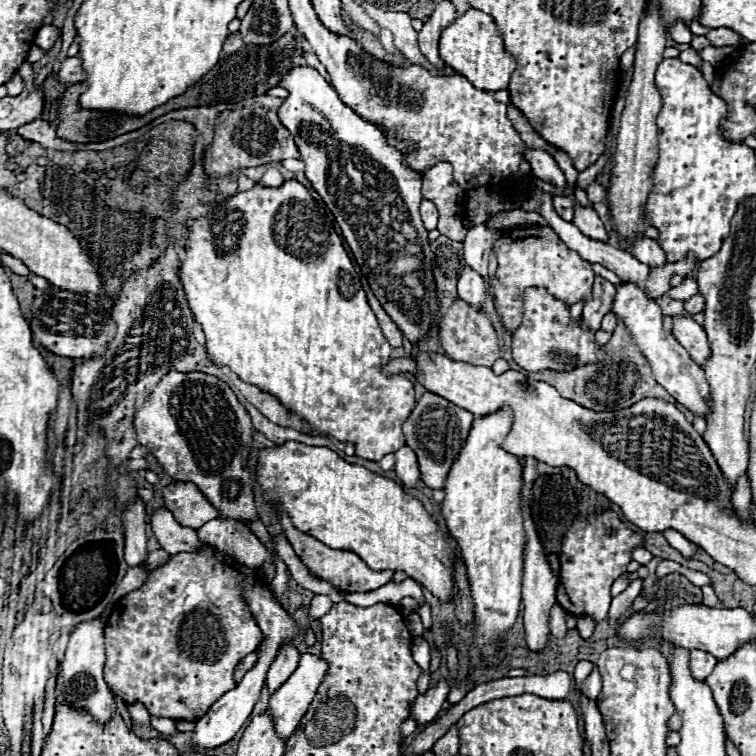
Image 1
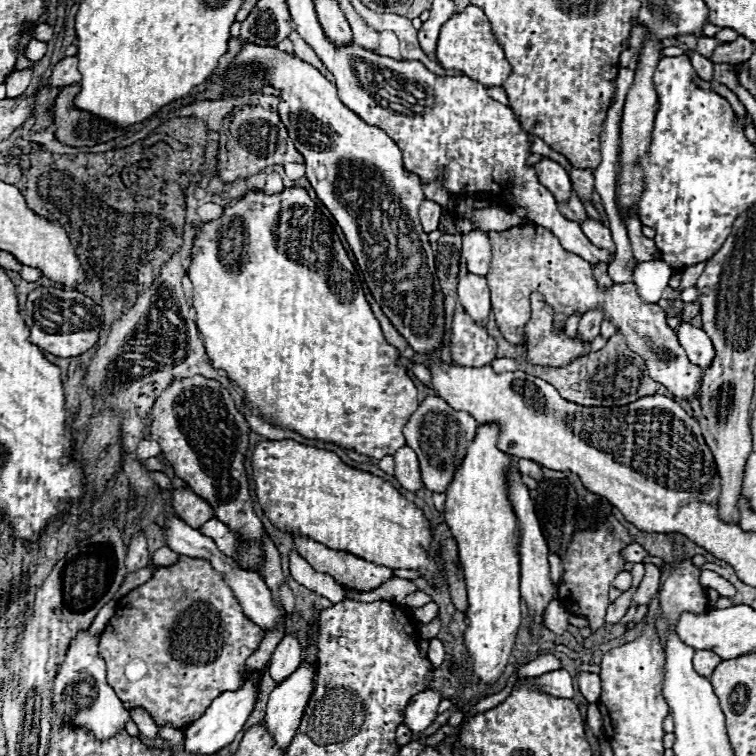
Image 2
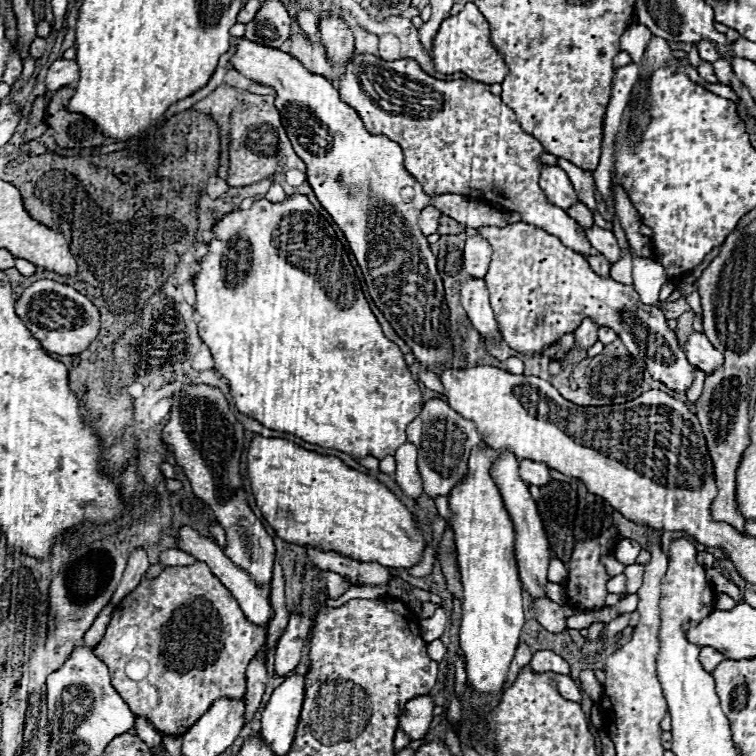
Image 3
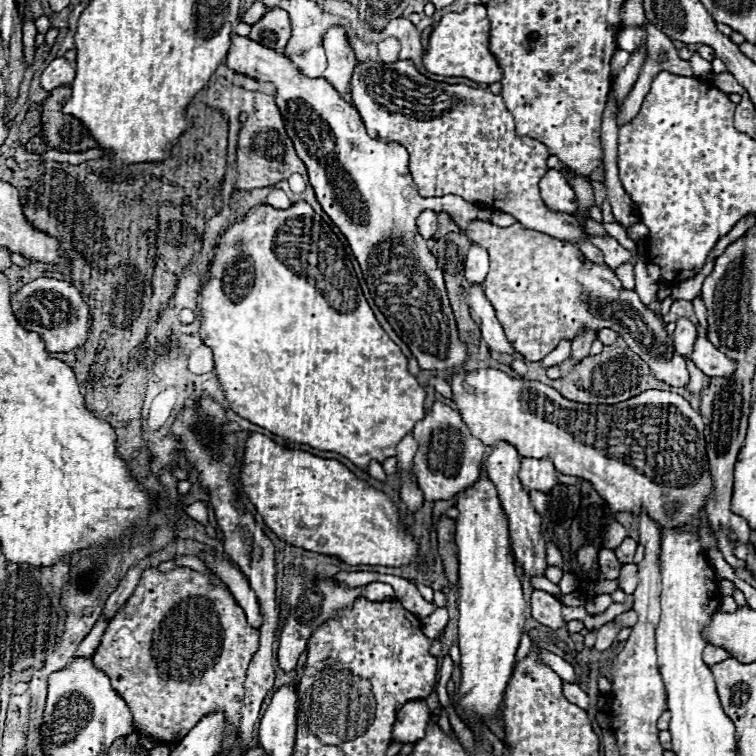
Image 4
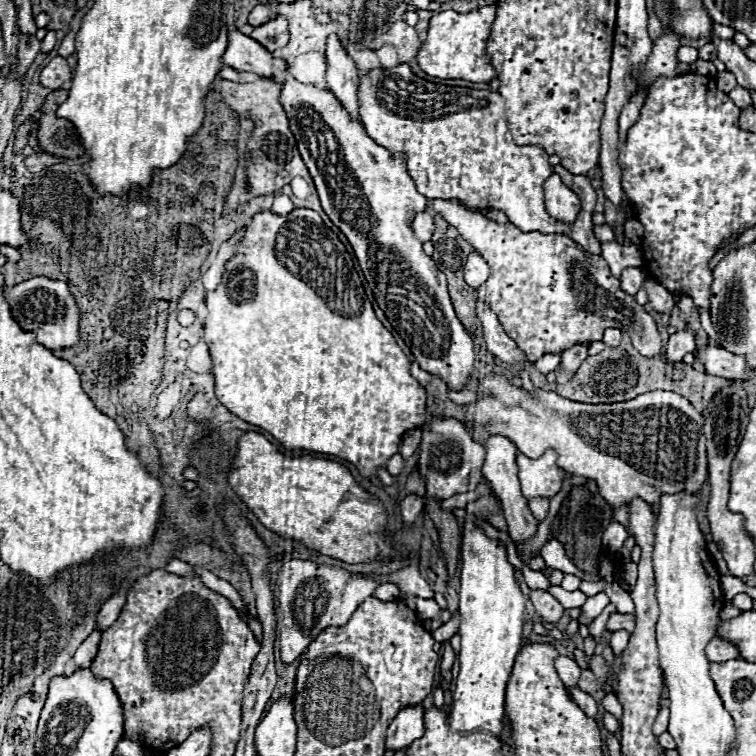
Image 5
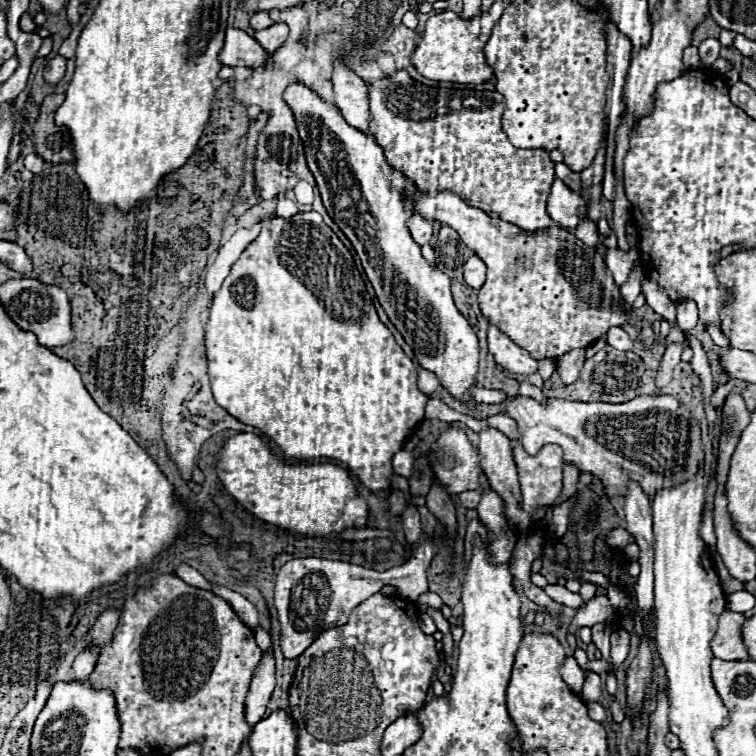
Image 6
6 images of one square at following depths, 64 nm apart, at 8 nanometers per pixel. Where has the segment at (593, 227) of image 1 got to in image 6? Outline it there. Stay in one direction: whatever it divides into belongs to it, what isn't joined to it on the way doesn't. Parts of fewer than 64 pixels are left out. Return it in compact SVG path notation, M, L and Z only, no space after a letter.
M630 248L630 252L624 252L624 250L608 250L606 254L606 264L616 280L618 286L626 284L628 282L628 274L632 270L632 264L634 260L640 260L638 258L638 248Z

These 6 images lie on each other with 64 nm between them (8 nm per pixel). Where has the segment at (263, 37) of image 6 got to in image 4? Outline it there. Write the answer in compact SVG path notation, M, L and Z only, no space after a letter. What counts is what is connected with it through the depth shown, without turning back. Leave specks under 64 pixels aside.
M268 10L266 16L252 24L250 40L258 40L262 46L272 50L282 50L290 40L290 18L284 10Z

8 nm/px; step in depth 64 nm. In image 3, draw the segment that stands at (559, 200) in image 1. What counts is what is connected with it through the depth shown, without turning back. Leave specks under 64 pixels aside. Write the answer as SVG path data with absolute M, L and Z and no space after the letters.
M578 202L578 204L574 204L574 208L570 208L568 210L568 214L582 226L582 228L592 228L594 226L594 218L592 218L592 212L582 204L582 202Z

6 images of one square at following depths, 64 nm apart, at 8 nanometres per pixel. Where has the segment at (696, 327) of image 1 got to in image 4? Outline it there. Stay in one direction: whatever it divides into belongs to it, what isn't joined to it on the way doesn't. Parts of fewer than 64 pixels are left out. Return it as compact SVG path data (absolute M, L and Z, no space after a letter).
M700 338L696 340L694 344L694 352L690 354L690 358L694 360L694 364L706 374L706 376L712 376L712 378L718 378L718 376L730 376L736 372L738 368L738 362L728 358L724 352L720 352L718 348L714 348L708 340Z

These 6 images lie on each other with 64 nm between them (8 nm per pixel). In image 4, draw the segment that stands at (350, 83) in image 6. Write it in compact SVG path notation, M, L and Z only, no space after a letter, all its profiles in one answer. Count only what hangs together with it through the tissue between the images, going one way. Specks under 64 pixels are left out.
M334 26L324 34L324 48L328 56L328 68L324 72L324 78L334 86L334 90L350 102L350 78L356 68L354 52L348 46L348 38L344 28Z

